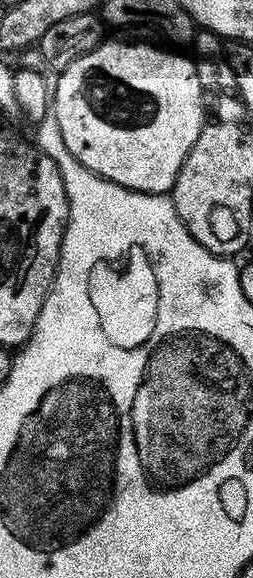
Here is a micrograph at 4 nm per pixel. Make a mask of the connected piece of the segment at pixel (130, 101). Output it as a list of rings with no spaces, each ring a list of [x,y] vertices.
[[[111,40],[101,43],[97,50],[85,54],[85,58],[77,58],[64,72],[58,73],[53,84],[53,114],[57,118],[57,126],[61,130],[61,138],[65,142],[65,150],[81,162],[93,174],[97,174],[101,179],[108,180],[114,184],[120,184],[122,188],[128,188],[134,192],[157,192],[160,194],[170,193],[177,182],[177,174],[189,154],[193,150],[193,142],[201,134],[205,117],[203,117],[203,99],[205,93],[201,82],[197,78],[194,59],[190,55],[182,56],[182,51],[172,50],[170,47],[158,48],[155,44],[146,44],[143,40]]]

